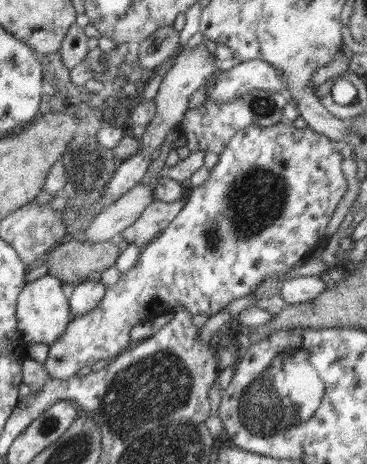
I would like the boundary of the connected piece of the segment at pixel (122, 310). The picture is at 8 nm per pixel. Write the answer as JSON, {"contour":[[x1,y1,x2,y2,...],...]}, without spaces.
{"contour":[[278,123,271,127,252,125,238,130,233,135,233,138,229,139,223,152,218,154,218,162,210,169,211,176,209,176,209,180,203,186,199,186,199,188,188,188,185,206,179,211,179,214,174,220,169,223,168,228,161,231,157,237,151,240,149,245,146,245,142,249,137,264,123,273,113,286,106,287,101,302,83,316,76,316,67,326,65,332,49,345,49,351,44,365,50,378,67,380,68,378,77,376,83,366,91,366,97,360,110,361,130,345,129,332,131,332,131,329,146,321,153,322,155,315,166,314,169,310,174,310,177,306,182,306,187,312,193,315,214,315,219,311,223,311,231,300,233,301,236,298,243,298,249,295,264,280,291,271,293,266,308,258,317,246,328,241,328,238,325,236,325,228,327,228,327,224,329,224,329,220,331,220,331,216,333,216,339,200,343,198,343,195,348,190,348,184,341,171,341,160,343,158,340,153,341,147,342,145,331,140,328,136,309,127,297,129,293,125]]}

